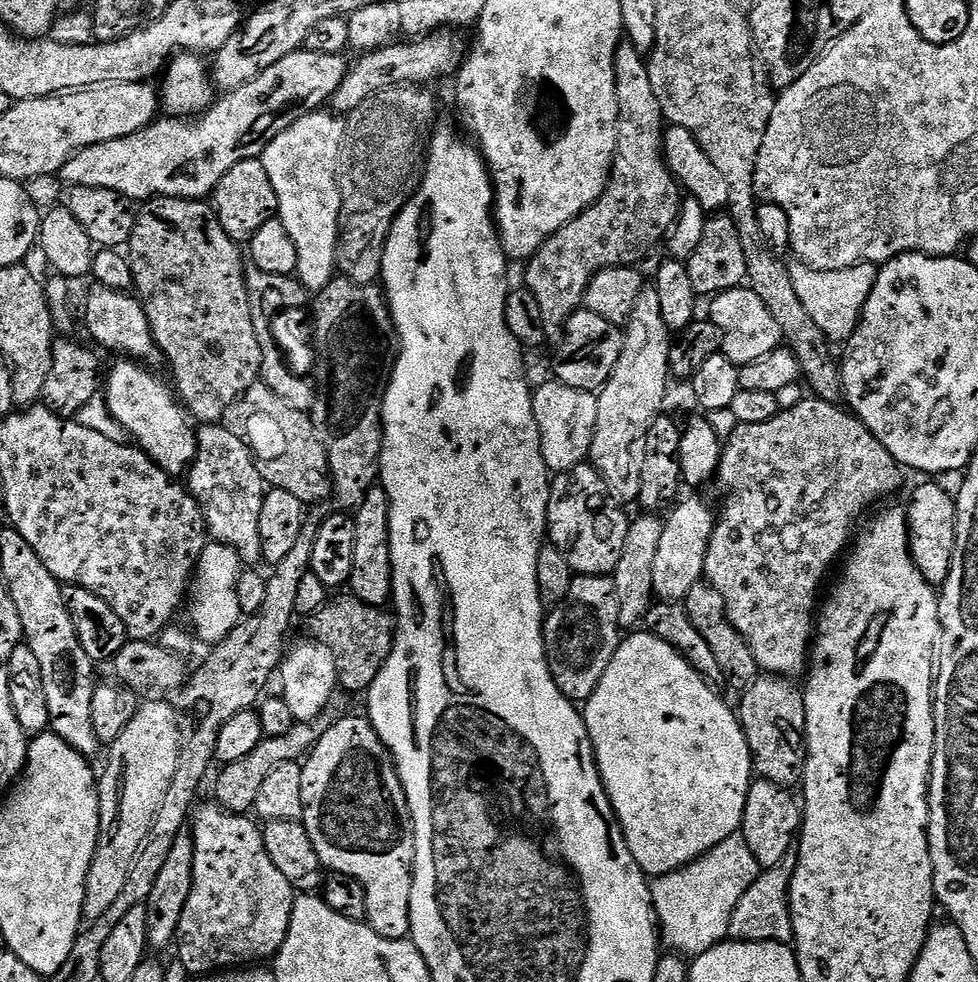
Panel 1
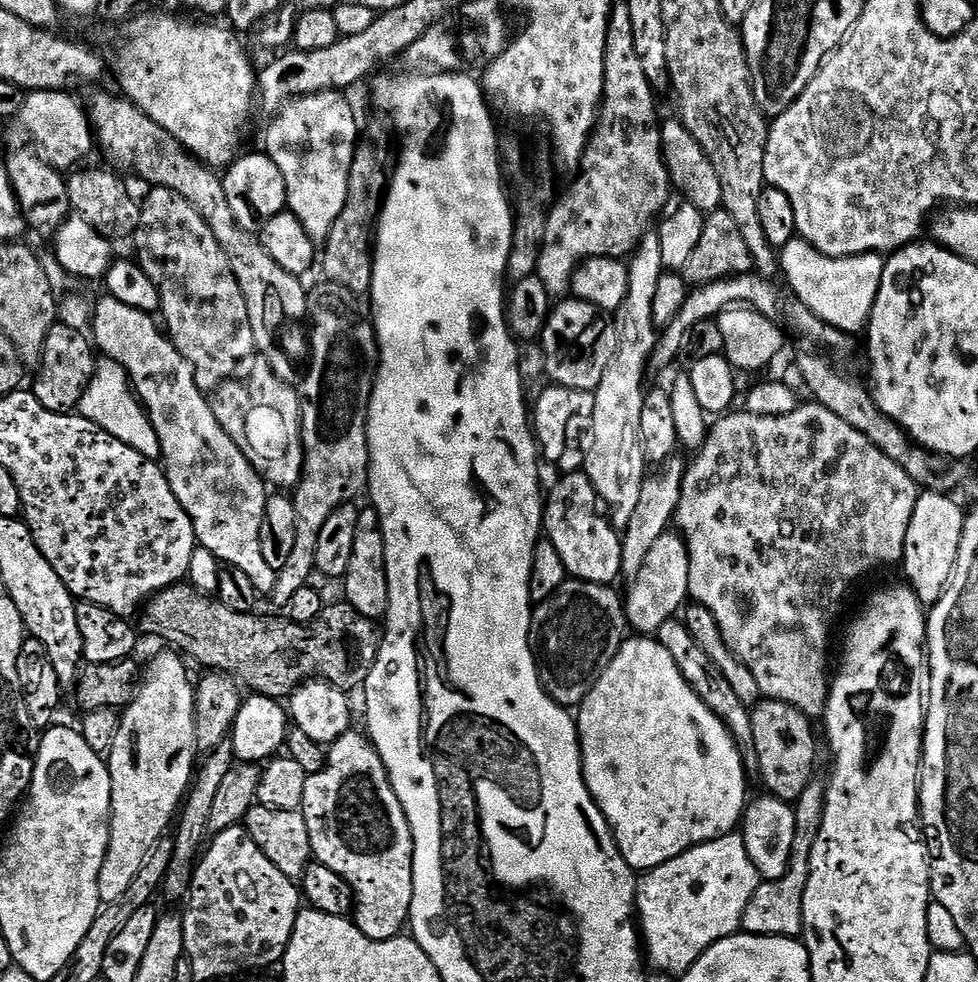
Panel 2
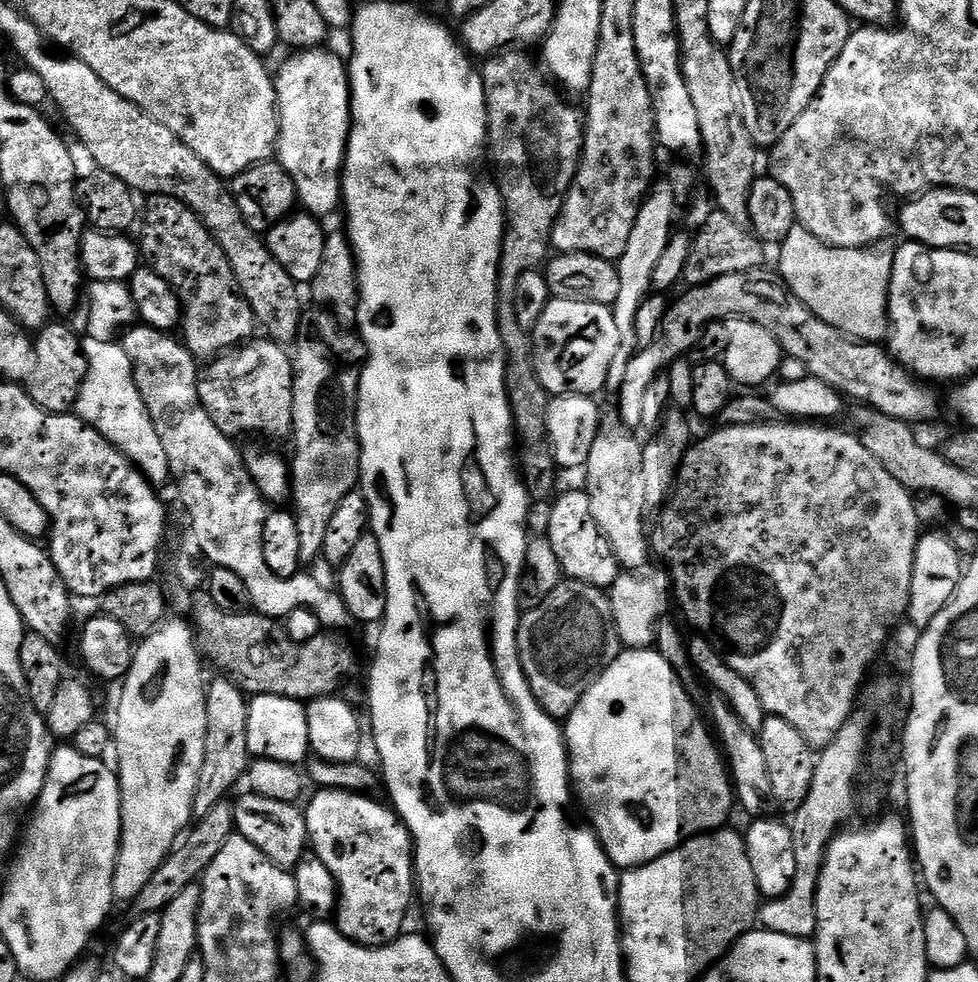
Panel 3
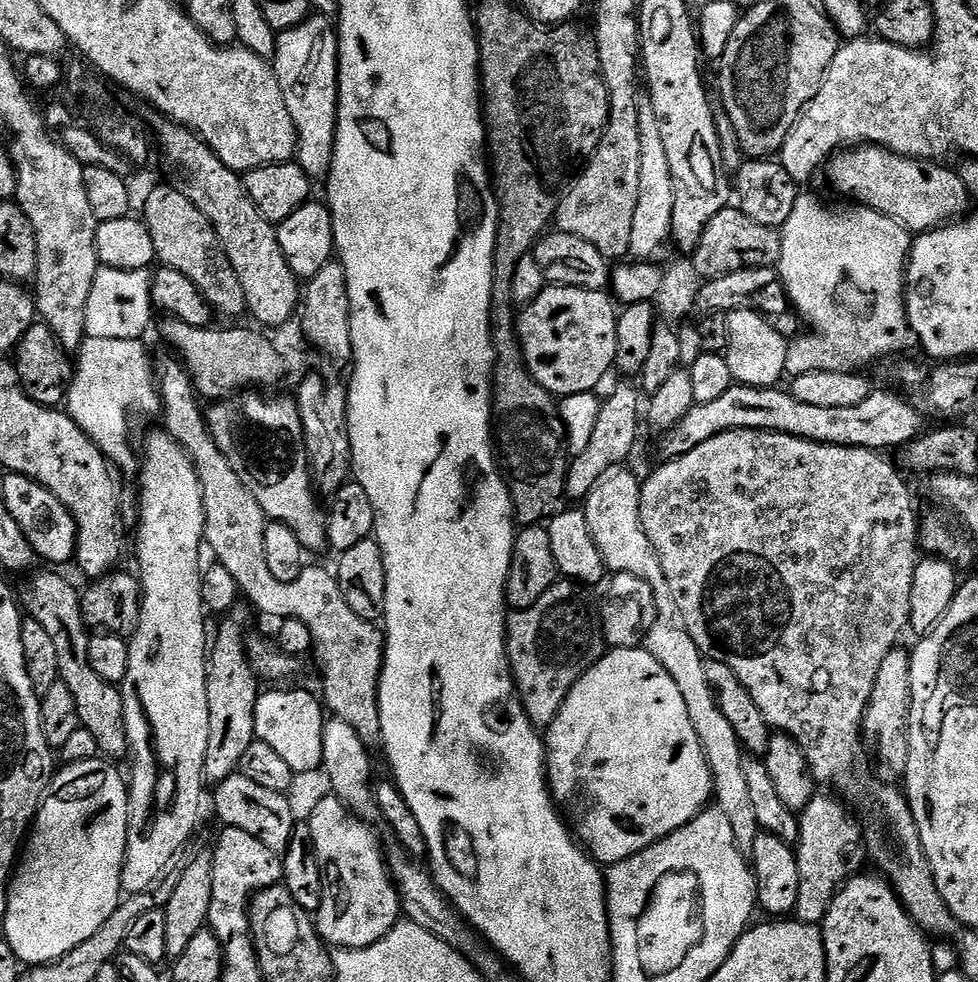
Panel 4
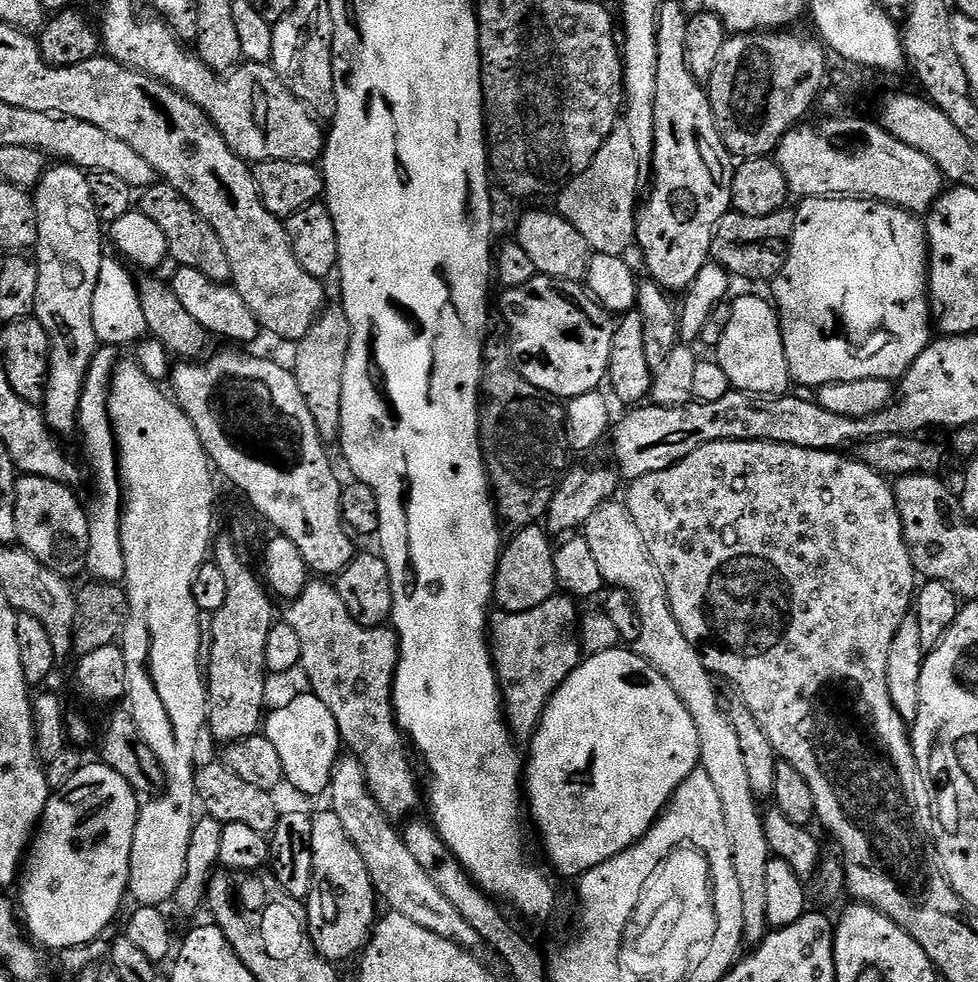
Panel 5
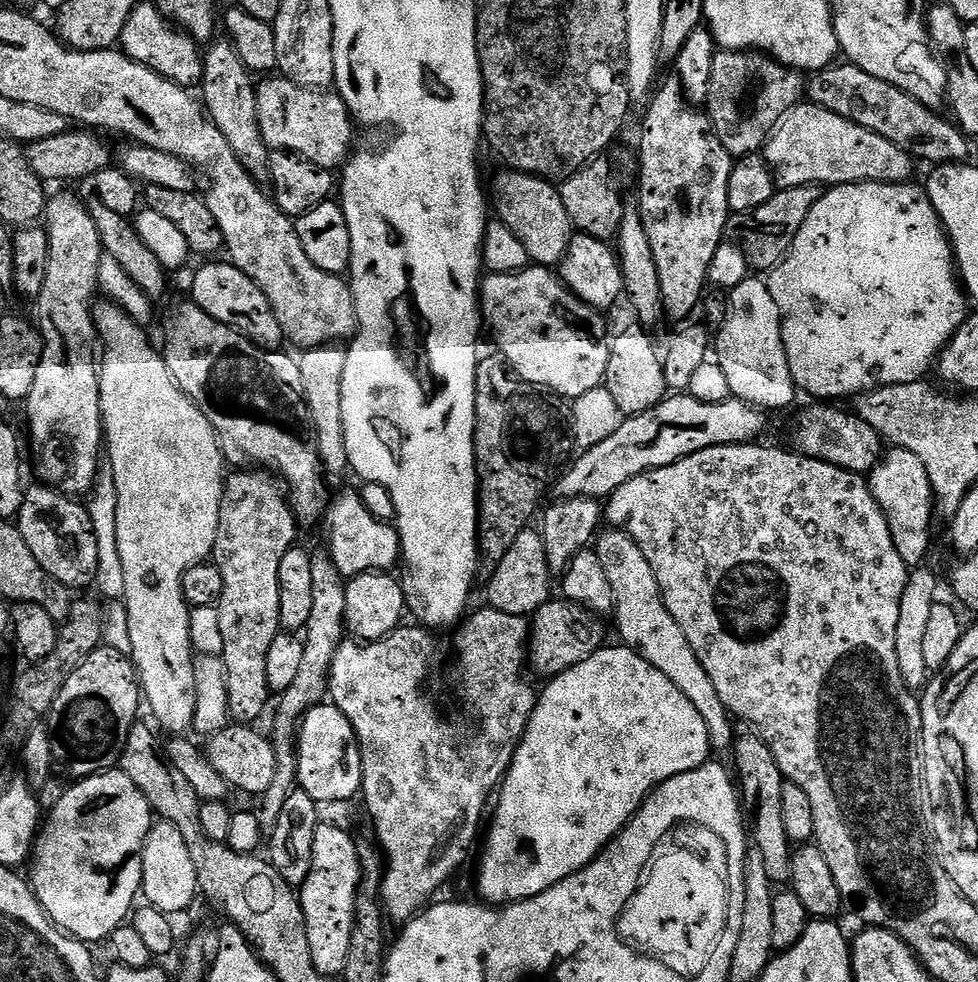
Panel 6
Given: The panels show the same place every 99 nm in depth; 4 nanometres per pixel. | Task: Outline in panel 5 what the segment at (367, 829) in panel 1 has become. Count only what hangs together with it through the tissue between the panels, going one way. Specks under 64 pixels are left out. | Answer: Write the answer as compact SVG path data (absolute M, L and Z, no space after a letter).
M325 810L312 816L312 857L314 858L312 892L306 901L310 938L316 949L328 960L333 962L348 960L352 955L355 957L363 953L378 923L378 915L376 916L378 897L376 887L372 885L372 879L366 870L366 862L362 860L362 854L346 834L346 826L342 826L342 818L338 818L336 812Z

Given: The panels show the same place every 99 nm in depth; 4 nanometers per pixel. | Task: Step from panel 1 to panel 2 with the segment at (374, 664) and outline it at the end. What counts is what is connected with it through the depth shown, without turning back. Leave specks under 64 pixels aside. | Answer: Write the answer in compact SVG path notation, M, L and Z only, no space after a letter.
M181 582L159 592L144 605L138 616L138 628L143 635L145 632L148 636L157 636L158 639L165 640L168 643L165 645L179 650L189 661L192 659L194 663L201 664L204 670L233 676L245 689L252 688L248 690L261 696L291 697L301 684L313 678L319 678L348 694L351 693L351 688L363 689L366 678L378 658L382 632L377 621L358 614L358 610L354 610L354 606L346 602L339 603L329 603L320 611L318 618L314 618L312 624L295 624L287 618L263 620L260 614L230 610L222 606L219 599L199 592L191 583Z

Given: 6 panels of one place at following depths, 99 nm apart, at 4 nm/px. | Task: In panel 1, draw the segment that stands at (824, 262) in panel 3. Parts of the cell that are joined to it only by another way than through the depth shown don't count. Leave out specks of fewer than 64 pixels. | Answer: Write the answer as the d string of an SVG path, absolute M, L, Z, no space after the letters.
M799 262L791 265L794 291L802 298L802 306L806 306L810 318L814 318L818 330L830 342L846 342L860 325L860 316L864 313L866 302L870 298L870 290L874 290L877 265L858 262L842 270L814 270L808 264Z

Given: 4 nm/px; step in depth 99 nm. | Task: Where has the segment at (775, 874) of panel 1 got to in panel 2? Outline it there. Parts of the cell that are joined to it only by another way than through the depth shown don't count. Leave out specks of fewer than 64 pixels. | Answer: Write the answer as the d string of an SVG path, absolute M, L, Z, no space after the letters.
M808 788L794 801L796 825L794 826L794 850L790 854L788 872L777 880L765 880L754 890L746 910L742 914L741 929L750 936L791 936L799 937L804 931L802 894L806 894L806 882L810 874L810 850L820 829L824 813L824 788Z

